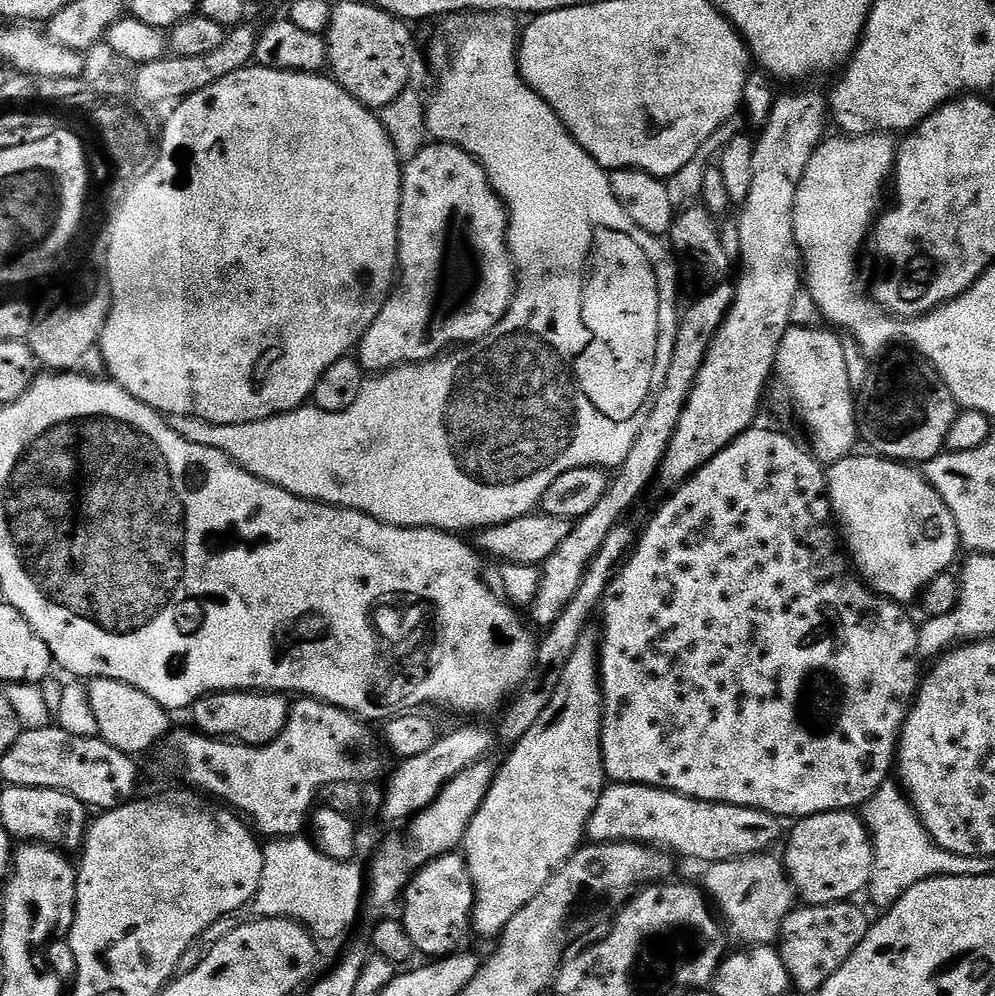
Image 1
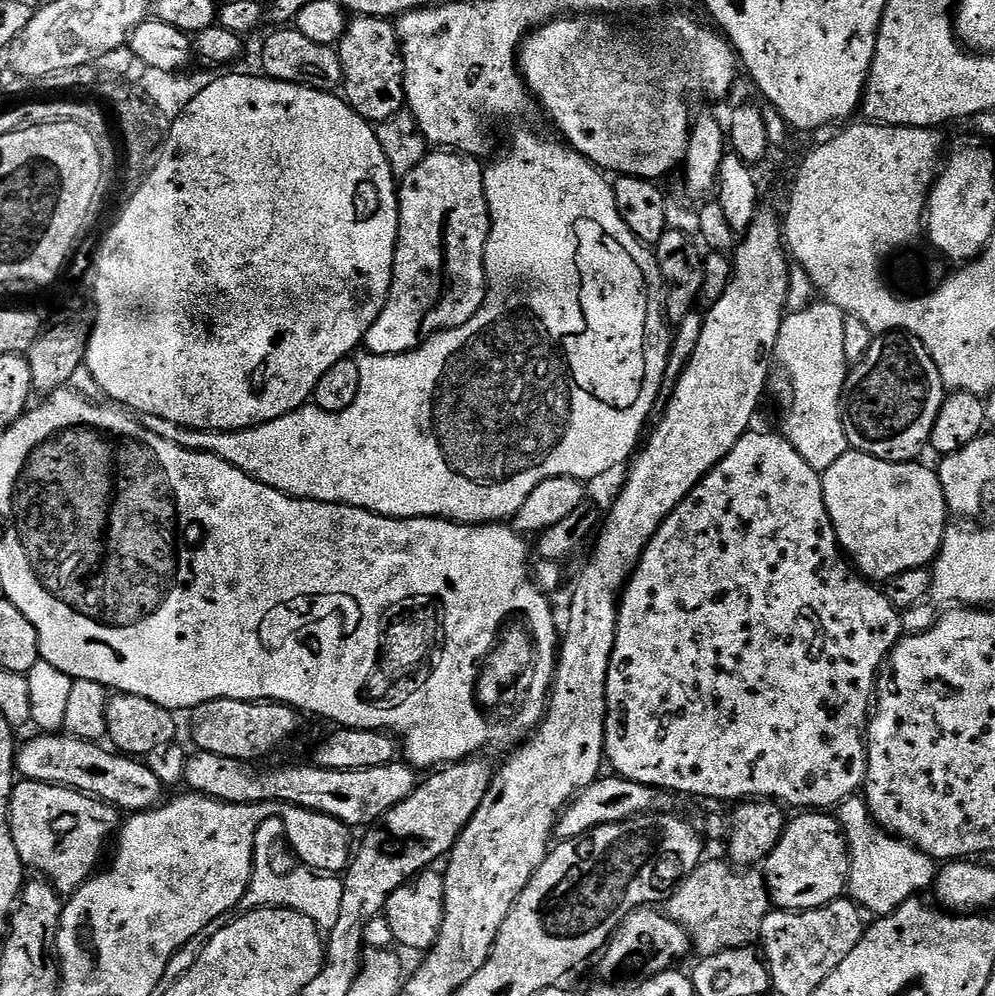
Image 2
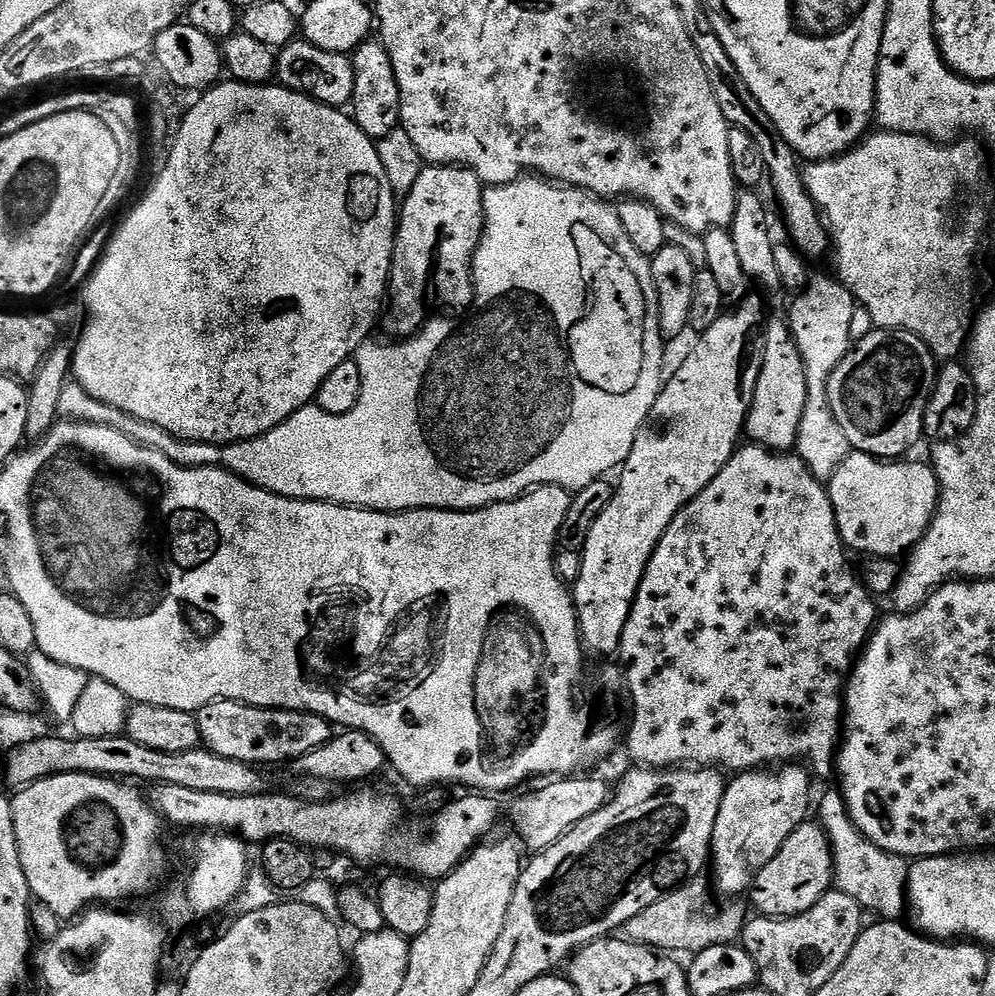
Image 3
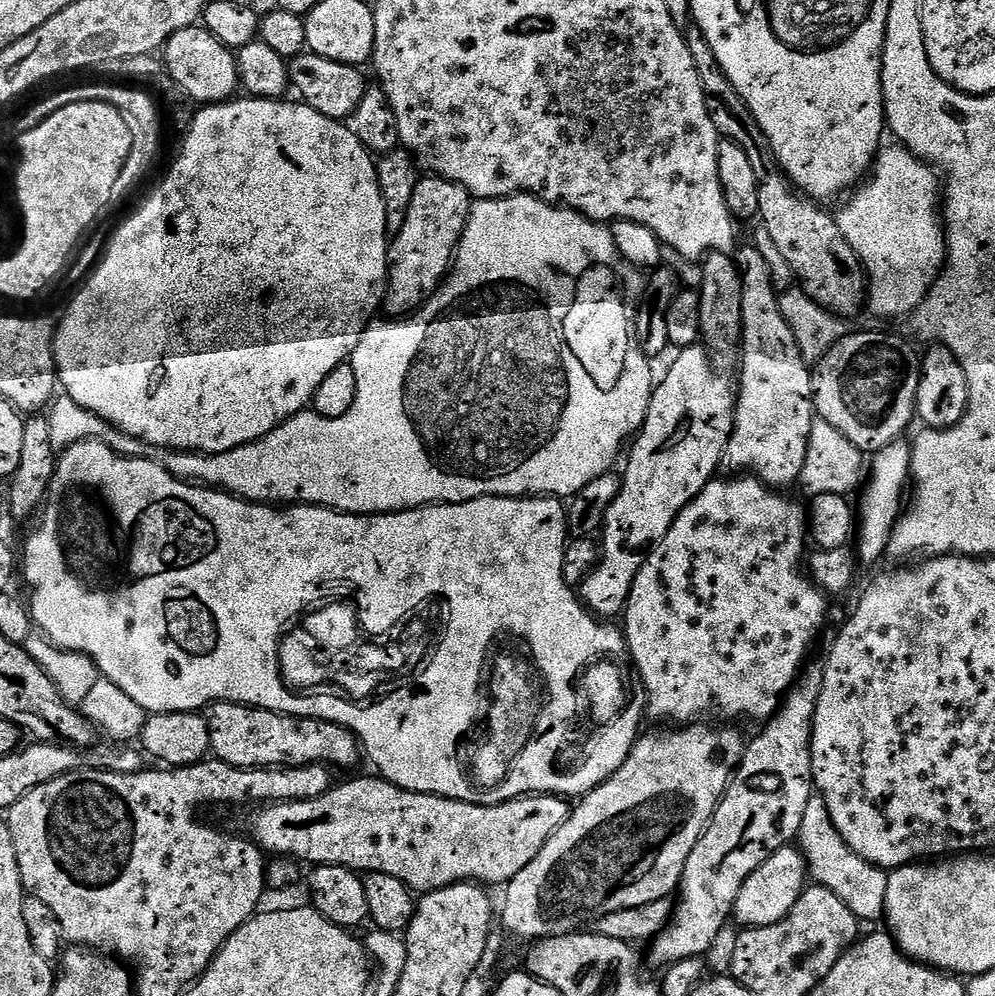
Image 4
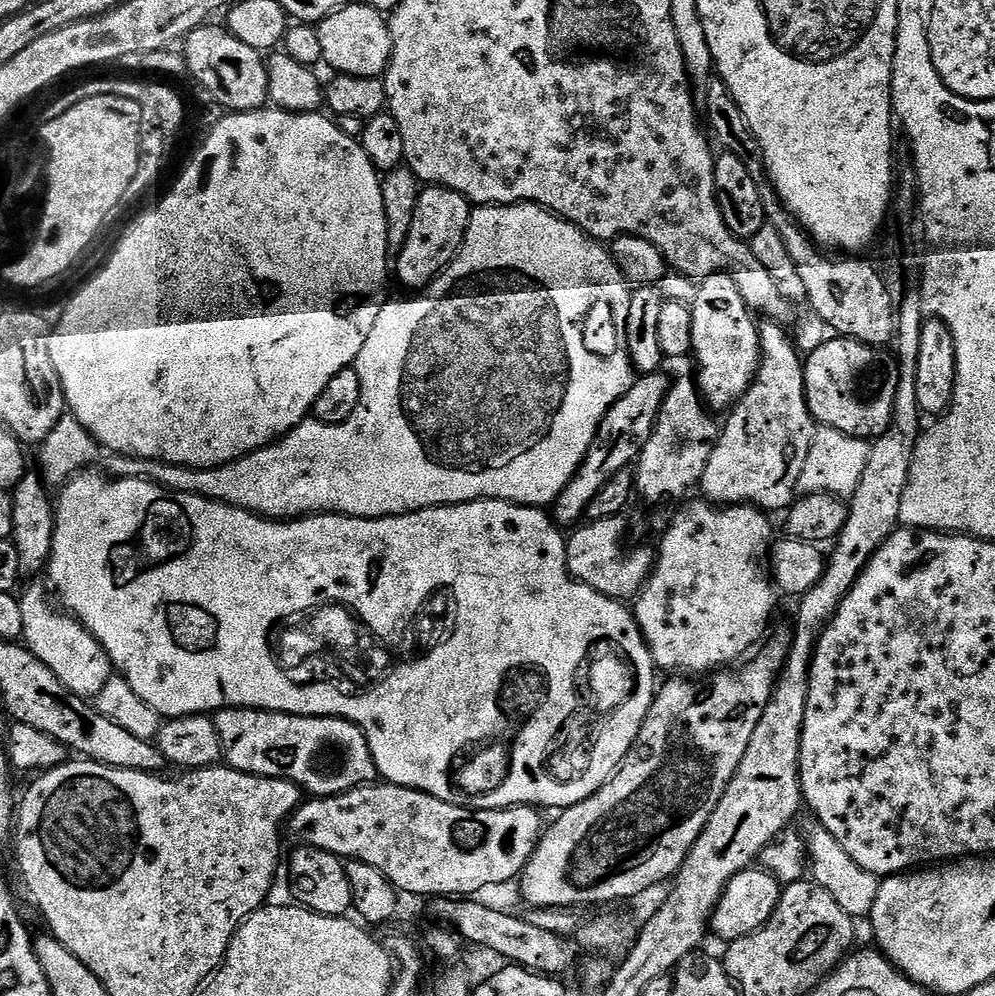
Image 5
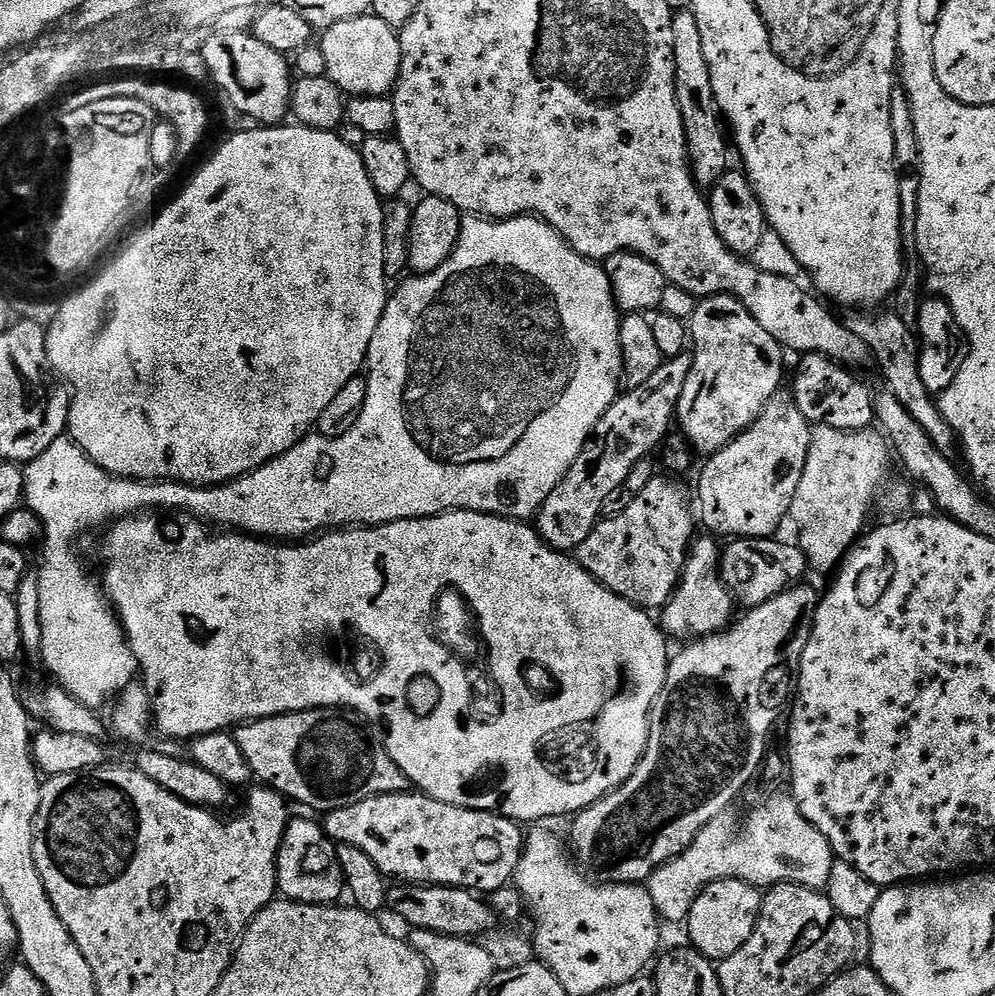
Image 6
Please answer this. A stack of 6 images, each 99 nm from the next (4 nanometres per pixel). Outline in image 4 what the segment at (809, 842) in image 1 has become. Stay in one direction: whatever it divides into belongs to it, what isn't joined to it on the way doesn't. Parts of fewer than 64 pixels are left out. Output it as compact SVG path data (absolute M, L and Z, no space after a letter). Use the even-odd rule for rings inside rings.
M789 846L779 848L746 882L742 882L742 890L738 890L738 898L732 911L735 923L740 923L741 929L774 926L782 922L794 910L794 902L803 894L806 881L809 879L808 865L799 847Z

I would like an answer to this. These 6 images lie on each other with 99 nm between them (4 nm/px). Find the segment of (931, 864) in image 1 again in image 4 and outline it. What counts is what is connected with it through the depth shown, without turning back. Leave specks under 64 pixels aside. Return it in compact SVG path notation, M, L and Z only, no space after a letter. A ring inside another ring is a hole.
M818 794L812 795L810 802L806 802L806 814L802 814L802 826L796 840L808 865L809 877L819 887L838 895L859 921L878 922L883 919L887 871L866 862L846 846L826 810L826 802Z

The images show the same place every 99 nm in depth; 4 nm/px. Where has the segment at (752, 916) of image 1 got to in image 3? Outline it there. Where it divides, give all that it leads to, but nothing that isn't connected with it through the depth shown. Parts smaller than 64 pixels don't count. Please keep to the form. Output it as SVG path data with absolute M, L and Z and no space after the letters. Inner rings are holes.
M696 878L681 884L679 888L673 888L665 896L658 898L654 906L646 906L642 914L634 914L634 918L624 924L622 932L632 943L643 944L645 948L659 950L664 954L695 954L710 946L739 941L745 923L746 915L744 916L744 908L740 902L724 902L719 912L708 897L707 886L700 878Z

